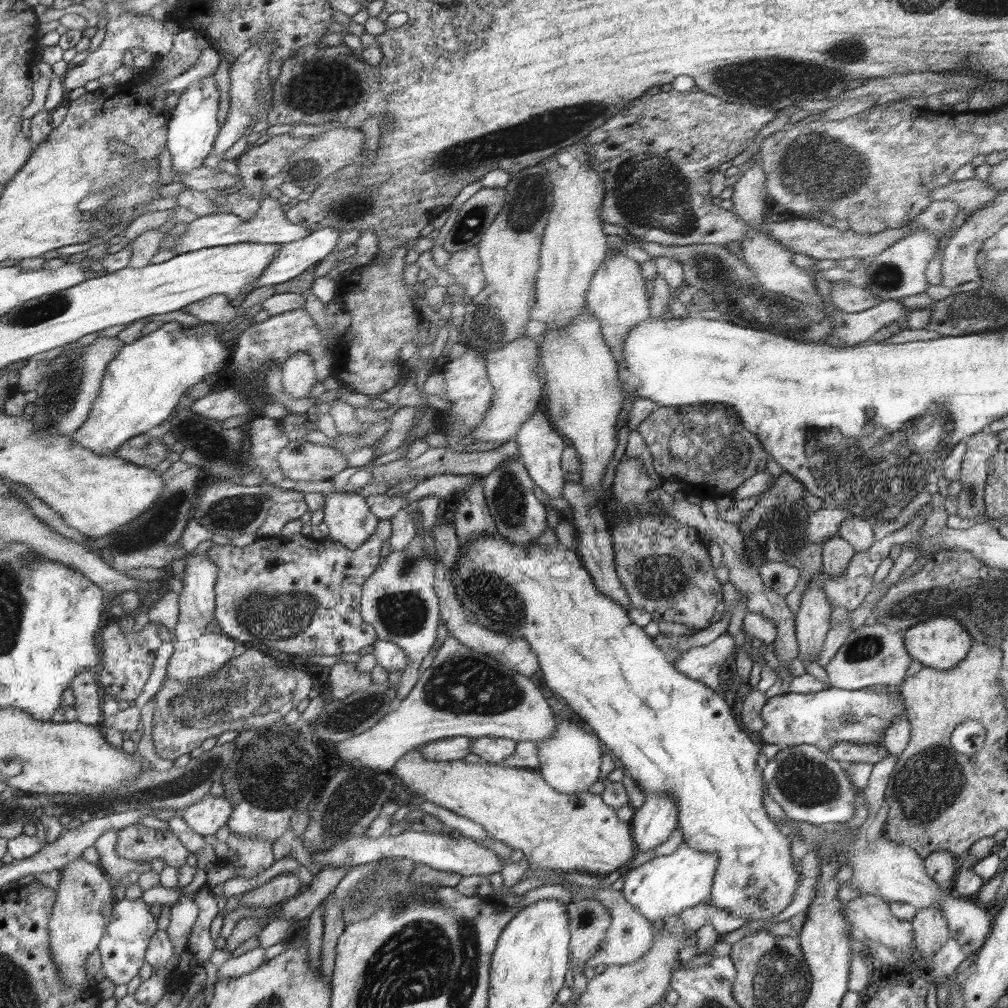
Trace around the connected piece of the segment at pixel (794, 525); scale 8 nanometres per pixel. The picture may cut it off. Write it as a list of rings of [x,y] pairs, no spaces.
[[[785,470],[778,478],[773,479],[773,486],[759,495],[758,504],[738,523],[742,534],[745,534],[747,557],[756,568],[764,561],[787,563],[800,547],[810,543],[807,539],[807,522],[812,508],[808,508],[802,498],[808,491]]]

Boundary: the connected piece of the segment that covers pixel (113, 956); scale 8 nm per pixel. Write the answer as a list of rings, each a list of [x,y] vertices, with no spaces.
[[[124,898],[114,906],[114,916],[112,916],[110,924],[106,926],[98,952],[100,952],[105,976],[115,986],[128,984],[132,978],[139,975],[140,969],[144,966],[145,952],[150,944],[150,939],[158,930],[156,923],[156,918],[150,912],[149,904],[144,903],[142,898],[136,900]]]

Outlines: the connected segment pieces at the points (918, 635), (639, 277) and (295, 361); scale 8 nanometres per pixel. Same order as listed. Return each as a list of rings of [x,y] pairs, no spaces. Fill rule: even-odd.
[[[935,616],[926,622],[915,624],[907,629],[905,635],[905,647],[913,660],[936,670],[950,670],[962,662],[973,641],[970,633],[955,618],[949,616]]]
[[[618,249],[614,254],[610,252],[604,265],[600,266],[594,274],[592,290],[588,294],[589,312],[597,316],[600,321],[601,335],[610,351],[616,356],[617,363],[620,363],[624,357],[622,353],[624,353],[625,339],[629,336],[629,332],[641,322],[656,316],[650,310],[652,281],[648,281],[642,264],[642,262],[631,260]]]
[[[307,352],[292,354],[282,364],[283,390],[290,398],[306,398],[312,386],[319,381],[315,370],[316,361]]]

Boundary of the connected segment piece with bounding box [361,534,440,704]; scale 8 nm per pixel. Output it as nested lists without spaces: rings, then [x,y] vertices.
[[[428,534],[416,535],[409,546],[402,550],[392,550],[386,558],[382,558],[382,564],[377,566],[377,570],[364,584],[364,597],[361,601],[361,614],[366,622],[376,628],[377,638],[397,644],[406,652],[410,662],[414,662],[407,666],[408,670],[402,671],[397,704],[405,700],[418,683],[418,674],[412,674],[412,670],[420,668],[420,662],[437,641],[440,618],[439,598],[433,585],[437,579],[436,562],[424,554],[421,543],[424,535]]]

